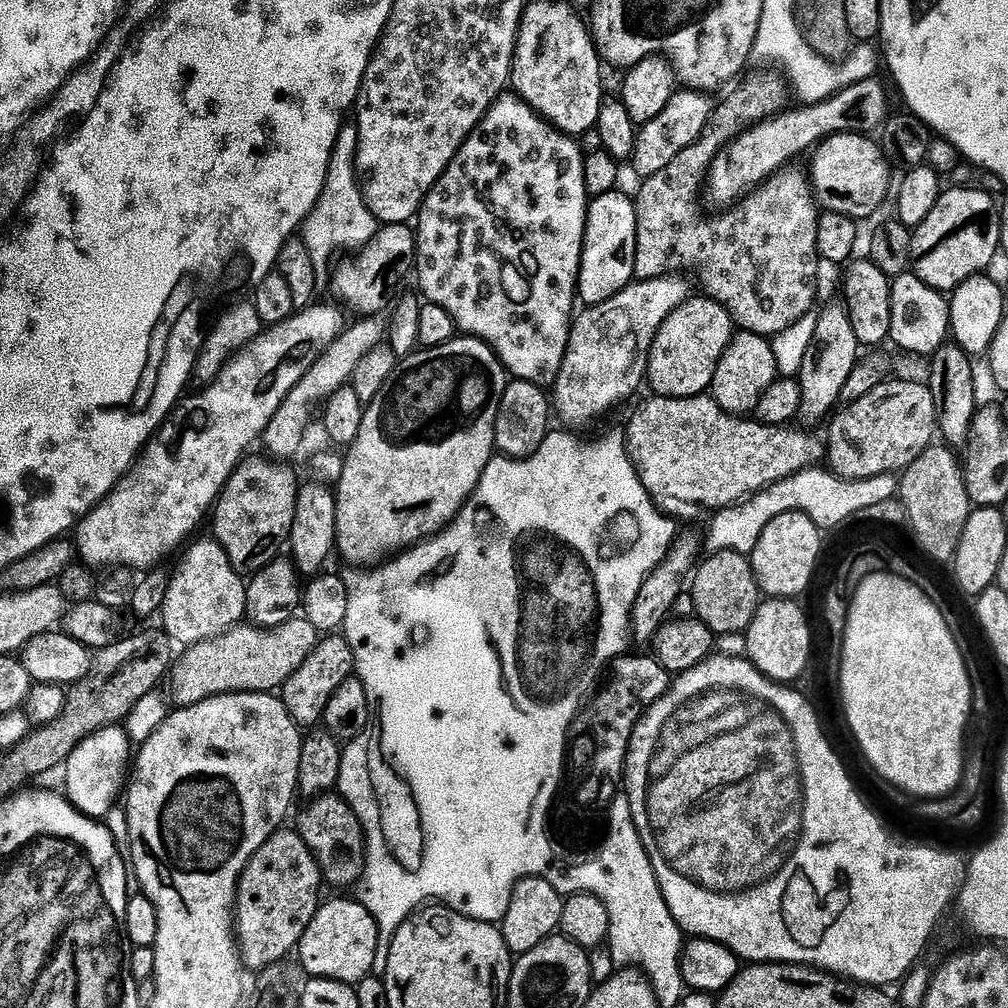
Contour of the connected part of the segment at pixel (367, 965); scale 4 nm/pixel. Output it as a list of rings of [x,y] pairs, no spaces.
[[[332,900],[329,904],[321,903],[316,909],[316,916],[306,926],[304,936],[298,945],[300,964],[317,980],[332,980],[338,984],[356,986],[372,972],[376,964],[376,946],[380,942],[376,922],[372,913],[363,903],[355,904],[352,900]]]

